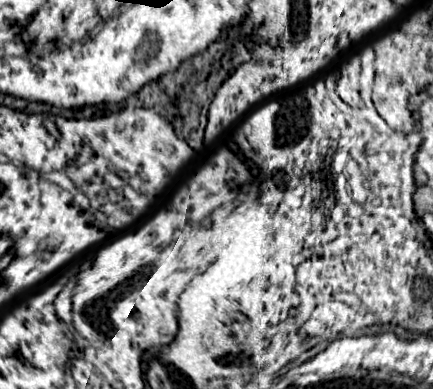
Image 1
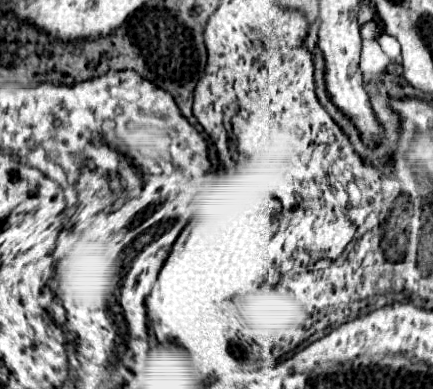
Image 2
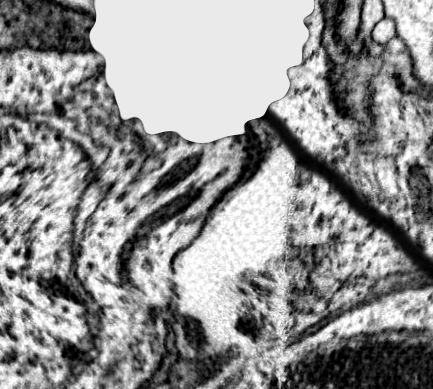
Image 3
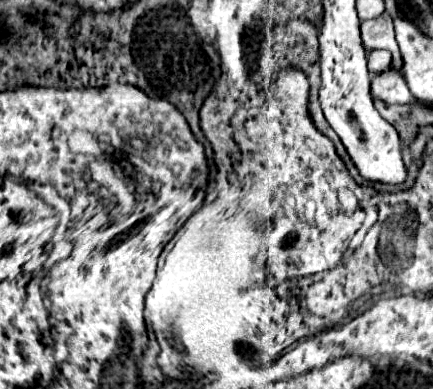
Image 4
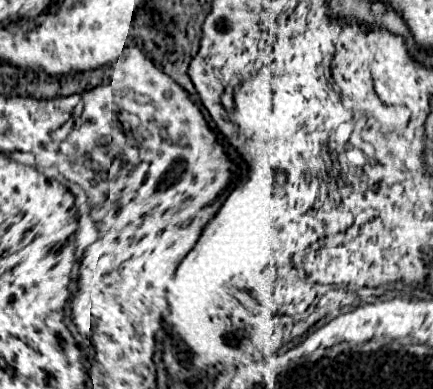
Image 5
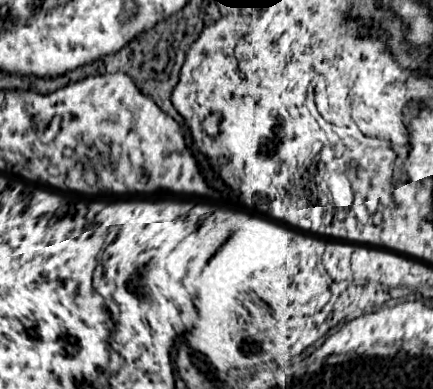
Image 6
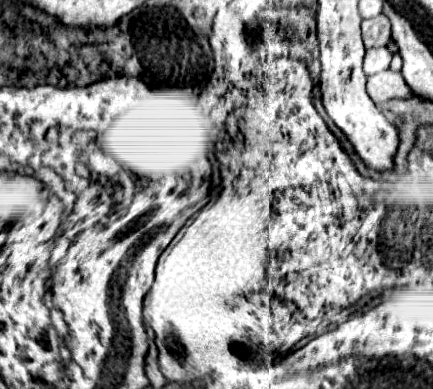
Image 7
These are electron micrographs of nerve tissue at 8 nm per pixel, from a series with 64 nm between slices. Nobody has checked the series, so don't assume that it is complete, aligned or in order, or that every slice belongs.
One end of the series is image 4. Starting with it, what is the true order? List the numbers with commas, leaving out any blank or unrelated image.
4, 7, 2, 3, 5, 6, 1

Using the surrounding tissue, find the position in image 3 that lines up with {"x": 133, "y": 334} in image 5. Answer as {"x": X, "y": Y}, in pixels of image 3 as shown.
{"x": 146, "y": 321}

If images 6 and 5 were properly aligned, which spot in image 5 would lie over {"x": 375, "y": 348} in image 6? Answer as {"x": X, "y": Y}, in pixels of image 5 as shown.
{"x": 360, "y": 345}

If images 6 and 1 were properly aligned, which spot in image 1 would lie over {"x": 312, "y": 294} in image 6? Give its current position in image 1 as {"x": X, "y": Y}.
{"x": 288, "y": 311}

